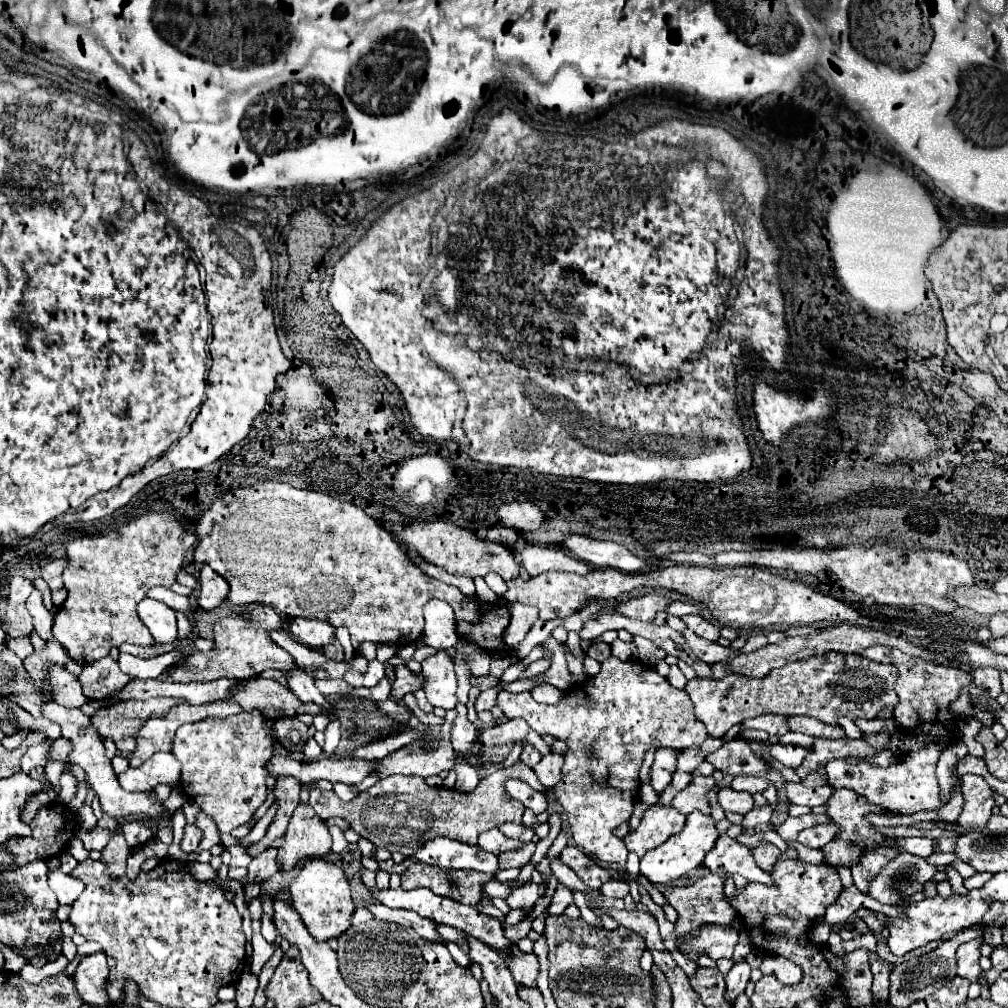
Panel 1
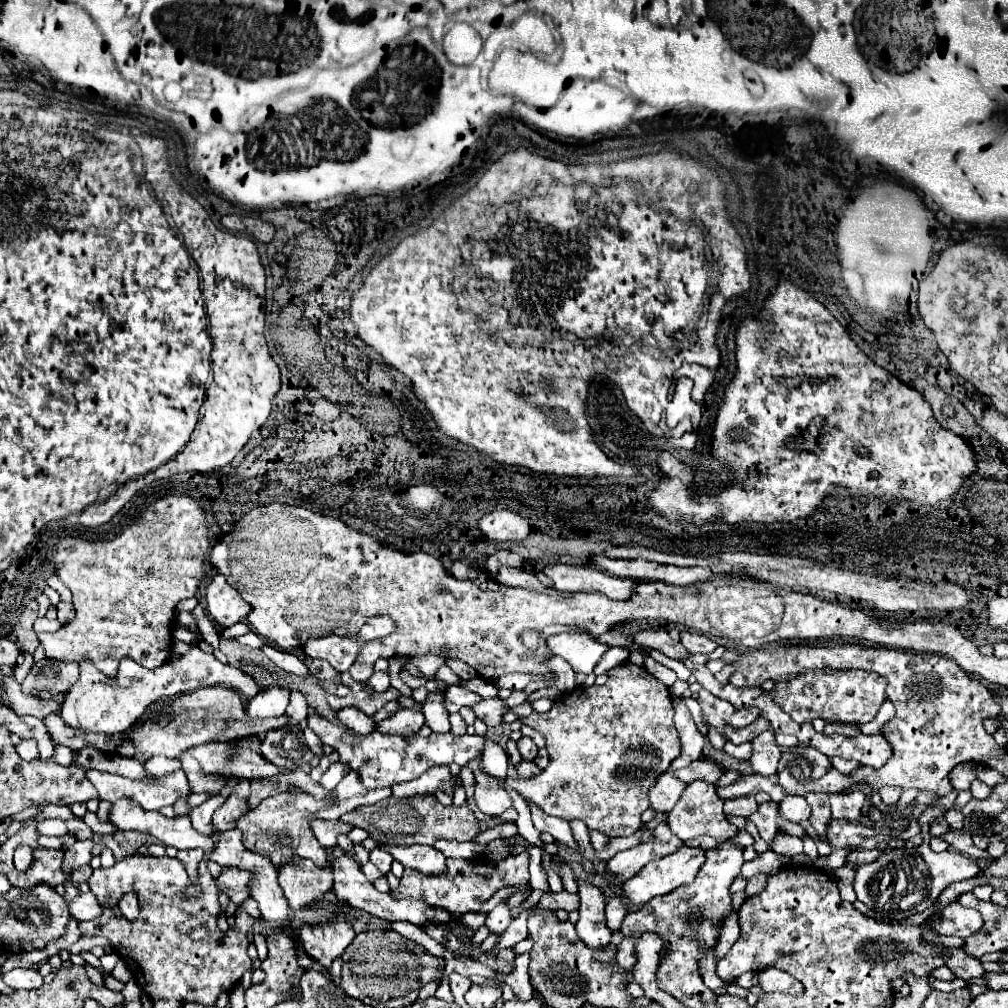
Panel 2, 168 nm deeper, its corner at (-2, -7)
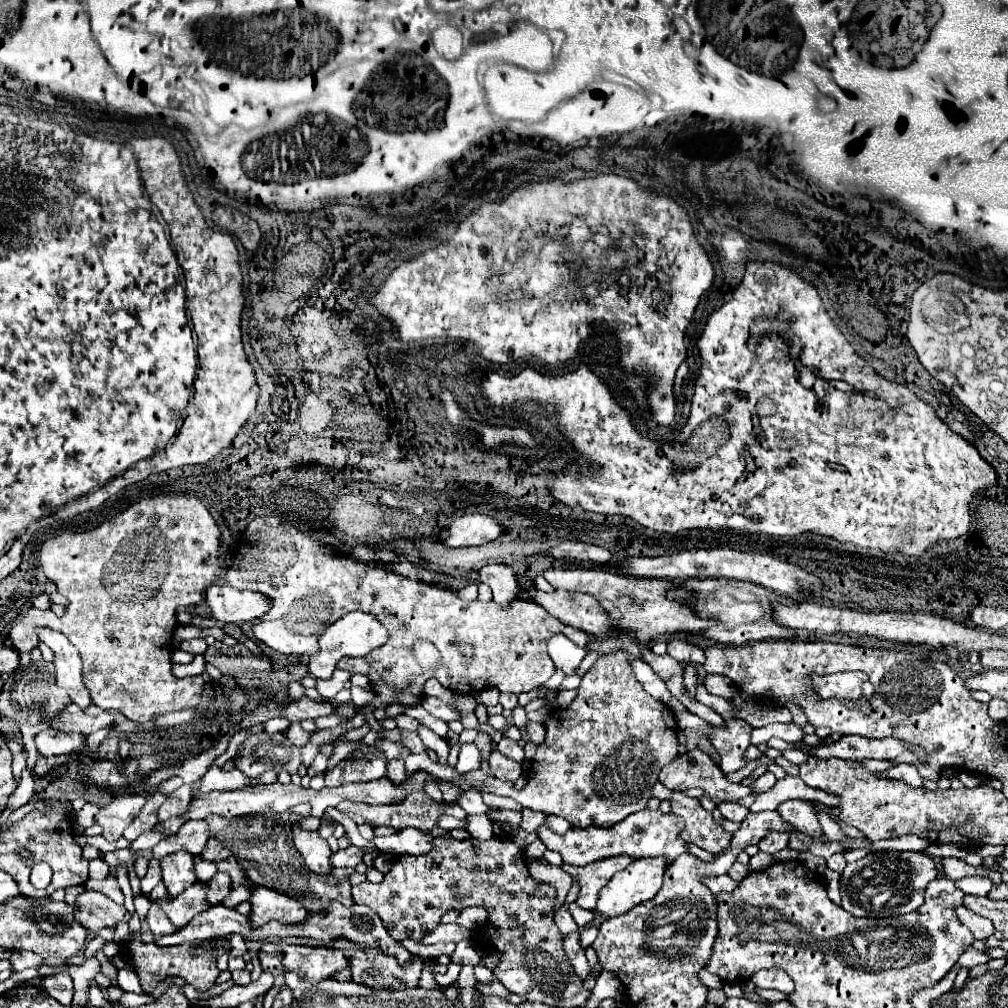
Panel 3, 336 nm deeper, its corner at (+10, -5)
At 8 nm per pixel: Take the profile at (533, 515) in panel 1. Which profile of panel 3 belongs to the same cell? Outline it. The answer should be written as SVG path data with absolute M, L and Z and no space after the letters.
M466 513L450 525L448 539L444 537L444 543L448 547L474 547L490 543L502 533L504 527L494 517L482 513Z

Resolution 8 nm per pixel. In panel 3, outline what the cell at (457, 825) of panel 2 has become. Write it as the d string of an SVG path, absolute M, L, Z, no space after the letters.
M416 791L414 795L406 797L402 803L396 803L396 805L358 805L358 803L350 803L350 801L342 801L336 805L338 811L346 813L354 823L362 825L362 823L368 823L372 827L378 827L378 825L388 825L392 827L394 831L402 831L406 827L414 827L414 829L420 829L420 831L432 831L436 825L438 825L438 819L440 815L452 815L452 817L466 817L466 813L456 805L456 803L434 803L424 791Z

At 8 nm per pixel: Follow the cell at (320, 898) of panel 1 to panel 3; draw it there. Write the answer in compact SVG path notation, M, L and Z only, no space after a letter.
M288 945L282 949L288 971L300 971L306 979L318 983L328 979L334 971L348 965L342 949L334 947L310 947L310 945Z

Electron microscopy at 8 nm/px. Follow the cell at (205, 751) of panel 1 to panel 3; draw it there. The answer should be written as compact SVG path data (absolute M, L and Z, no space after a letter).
M192 819L188 823L184 823L178 831L178 835L174 837L166 837L162 839L158 845L154 845L152 849L152 855L156 859L162 859L164 855L168 853L174 853L174 851L188 851L190 855L198 855L206 843L210 839L210 829L208 829L208 823L204 819Z

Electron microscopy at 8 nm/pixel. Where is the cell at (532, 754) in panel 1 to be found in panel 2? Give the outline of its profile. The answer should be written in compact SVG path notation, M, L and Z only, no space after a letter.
M522 737L518 741L518 751L520 751L522 759L526 759L526 761L534 761L534 757L538 755L538 747L530 737Z

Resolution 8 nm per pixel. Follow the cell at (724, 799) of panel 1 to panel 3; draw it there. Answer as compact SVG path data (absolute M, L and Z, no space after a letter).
M722 801L722 803L718 803L718 809L720 809L722 817L726 817L730 821L738 821L738 823L742 823L748 815L748 807L734 803L734 801Z

